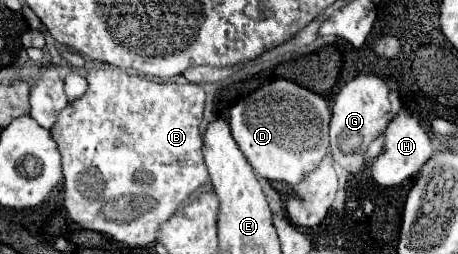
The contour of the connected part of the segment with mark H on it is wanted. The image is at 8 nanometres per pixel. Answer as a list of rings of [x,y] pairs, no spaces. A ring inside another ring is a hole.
[[[401,110],[397,114],[397,118],[387,126],[387,132],[385,132],[385,146],[381,150],[381,154],[371,162],[369,166],[369,172],[373,176],[373,180],[379,184],[379,186],[399,186],[403,184],[407,178],[415,176],[421,166],[435,154],[433,146],[431,146],[431,140],[425,132],[425,128],[421,126],[419,118],[409,114],[409,122],[407,122],[407,110]]]

